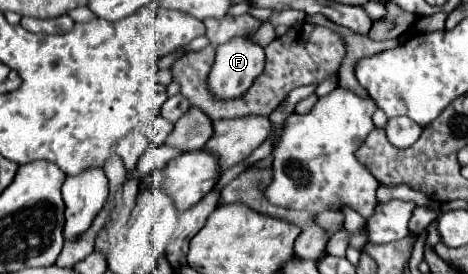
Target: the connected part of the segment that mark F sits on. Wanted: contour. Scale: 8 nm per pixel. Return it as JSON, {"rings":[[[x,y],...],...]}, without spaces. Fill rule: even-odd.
{"rings":[[[233,38],[227,44],[217,46],[215,62],[211,66],[211,72],[207,76],[207,90],[215,100],[235,100],[241,98],[249,86],[255,82],[255,78],[263,72],[265,54],[261,46],[253,44],[249,38]]]}

